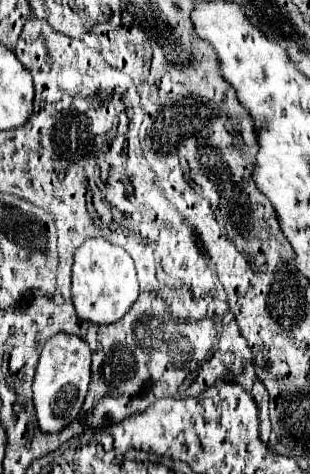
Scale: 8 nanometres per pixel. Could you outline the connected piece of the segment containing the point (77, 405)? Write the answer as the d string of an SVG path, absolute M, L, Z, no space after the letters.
M55 334L45 342L43 356L39 358L37 374L33 380L33 406L41 432L59 432L77 418L91 380L89 368L91 350L83 338L71 334Z

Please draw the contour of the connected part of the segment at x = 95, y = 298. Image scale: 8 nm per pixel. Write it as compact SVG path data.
M103 238L87 240L77 252L73 262L73 306L81 320L93 324L117 322L137 300L139 282L131 256Z

